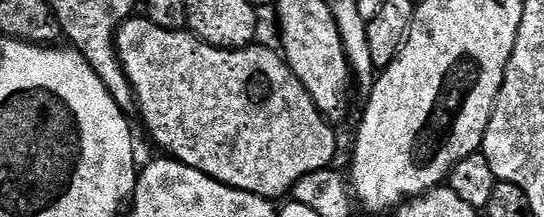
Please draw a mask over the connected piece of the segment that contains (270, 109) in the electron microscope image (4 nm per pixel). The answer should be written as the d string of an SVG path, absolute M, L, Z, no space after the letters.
M132 17L125 20L125 23L118 29L116 35L117 55L121 59L122 68L126 71L130 79L130 85L133 87L134 97L136 99L136 110L141 113L141 119L145 122L147 130L153 134L153 139L162 147L162 152L168 153L172 158L180 163L186 163L191 169L201 171L207 177L219 181L228 187L234 187L247 193L255 193L259 197L270 201L277 201L280 195L288 196L292 192L293 186L307 173L326 170L329 163L337 155L337 135L334 124L322 115L321 110L311 101L307 89L295 77L295 73L285 62L284 58L276 50L272 51L269 47L257 47L250 45L247 47L238 47L236 49L222 49L213 47L209 43L198 39L196 35L188 30L168 31L159 25L155 25L147 17Z

